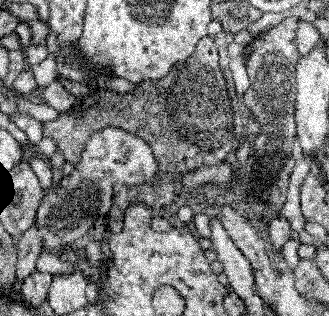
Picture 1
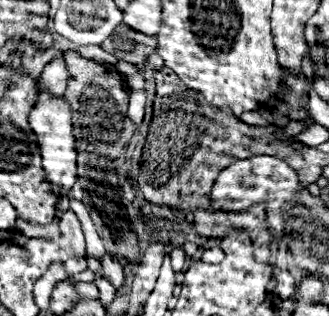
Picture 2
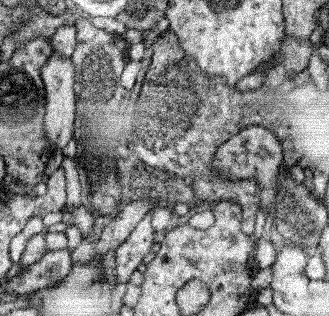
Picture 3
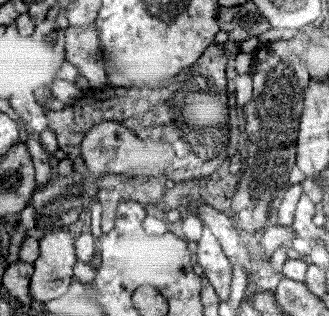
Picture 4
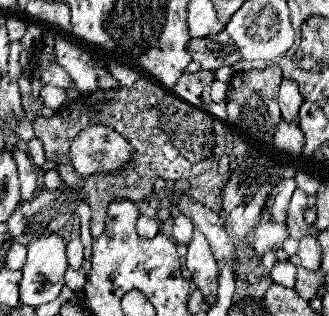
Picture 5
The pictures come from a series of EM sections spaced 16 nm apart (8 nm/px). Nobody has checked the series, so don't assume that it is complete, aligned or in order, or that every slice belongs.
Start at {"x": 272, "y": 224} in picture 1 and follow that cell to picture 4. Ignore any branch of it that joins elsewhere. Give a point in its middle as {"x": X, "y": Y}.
{"x": 274, "y": 236}

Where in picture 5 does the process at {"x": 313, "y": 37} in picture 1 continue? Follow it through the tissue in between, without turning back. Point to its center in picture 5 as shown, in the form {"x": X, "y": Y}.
{"x": 290, "y": 100}

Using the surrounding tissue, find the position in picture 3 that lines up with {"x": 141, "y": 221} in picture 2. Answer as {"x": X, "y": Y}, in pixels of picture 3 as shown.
{"x": 129, "y": 179}

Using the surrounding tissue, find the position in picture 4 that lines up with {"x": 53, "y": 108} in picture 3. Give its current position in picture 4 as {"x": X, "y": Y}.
{"x": 322, "y": 134}

